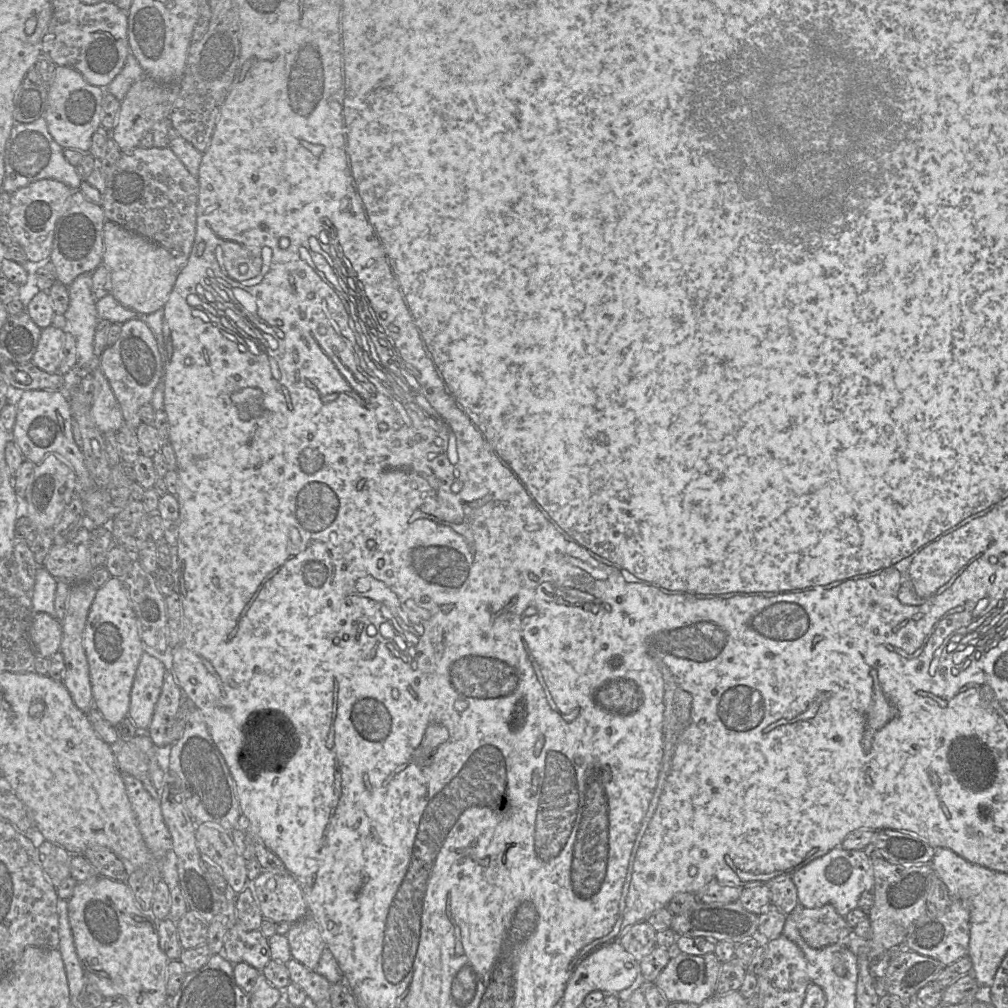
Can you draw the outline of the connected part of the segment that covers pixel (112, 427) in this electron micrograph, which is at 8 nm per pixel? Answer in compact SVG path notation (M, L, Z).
M100 367L93 371L93 377L94 399L91 410L93 419L103 434L117 432L125 425L120 404Z

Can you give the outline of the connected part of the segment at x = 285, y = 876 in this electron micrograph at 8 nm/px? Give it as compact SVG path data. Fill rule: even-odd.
M263 870L253 882L248 883L252 885L265 919L275 924L293 924L308 915L302 891L288 871Z

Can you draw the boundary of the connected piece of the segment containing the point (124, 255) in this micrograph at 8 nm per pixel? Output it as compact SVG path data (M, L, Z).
M106 220L103 228L104 253L102 264L105 265L111 278L112 294L123 306L142 314L154 313L164 308L179 273L179 264L170 252L151 240L146 239L126 228Z

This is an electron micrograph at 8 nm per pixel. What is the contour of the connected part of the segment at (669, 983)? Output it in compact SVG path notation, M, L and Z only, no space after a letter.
M679 953L670 959L654 984L669 1003L682 1002L699 1006L715 994L721 965L722 962L719 961L715 953L705 955Z

